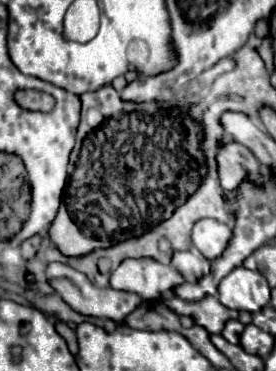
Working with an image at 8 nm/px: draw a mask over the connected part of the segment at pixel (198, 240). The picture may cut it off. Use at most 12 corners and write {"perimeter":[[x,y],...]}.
{"perimeter":[[215,219],[193,225],[191,239],[213,261],[225,251],[231,227]]}

